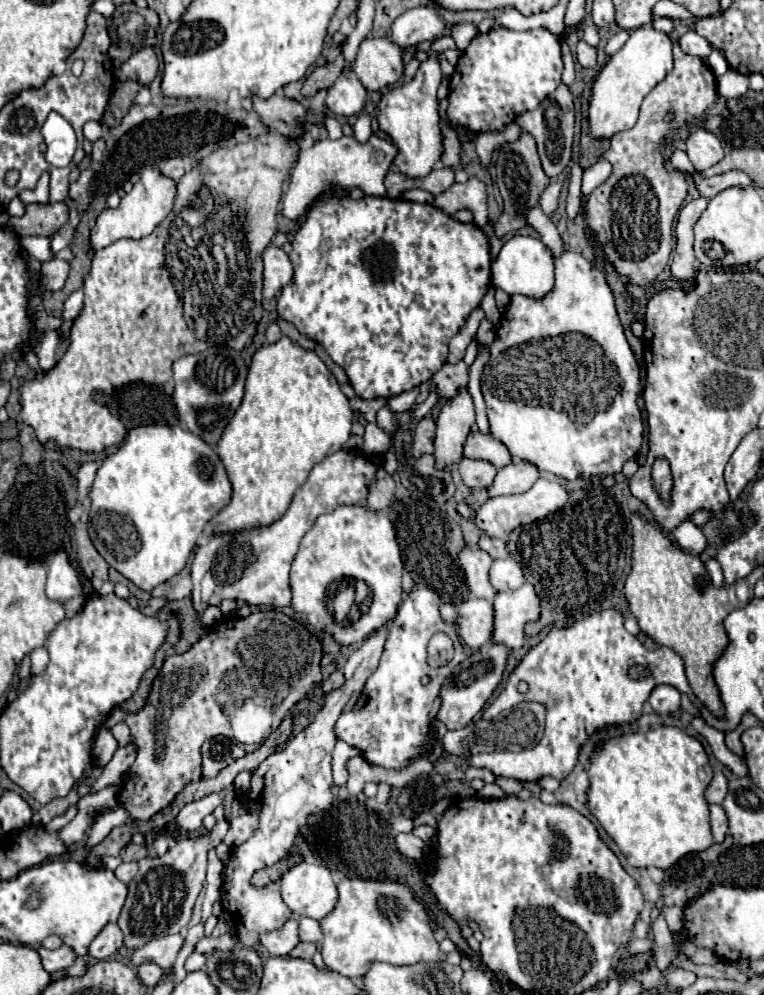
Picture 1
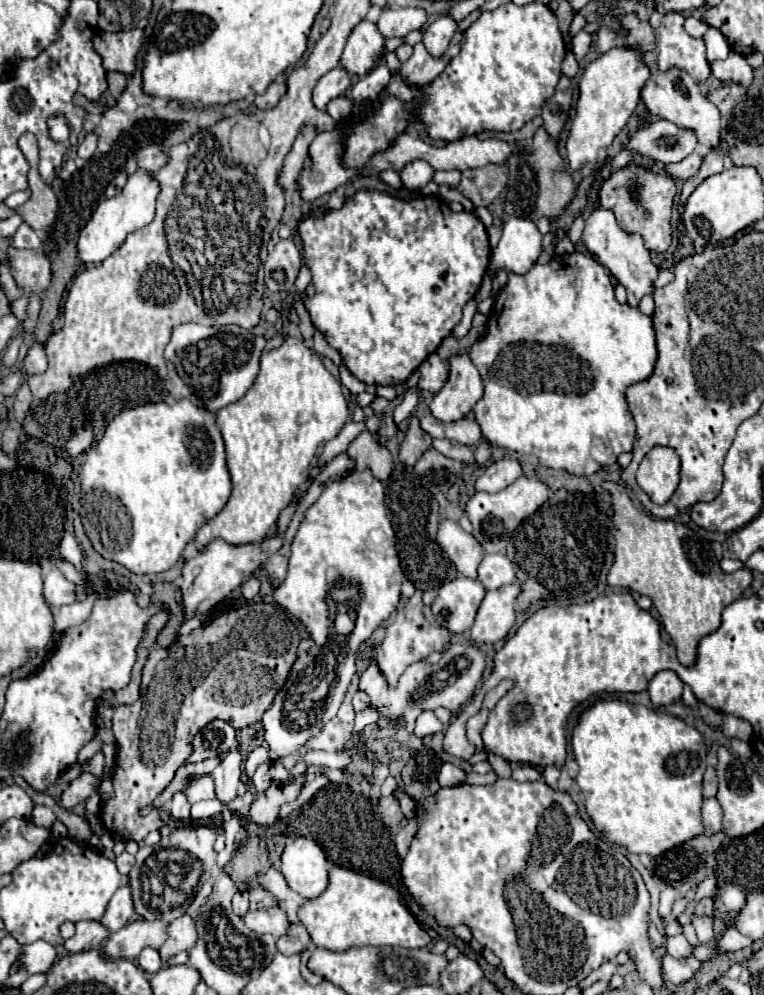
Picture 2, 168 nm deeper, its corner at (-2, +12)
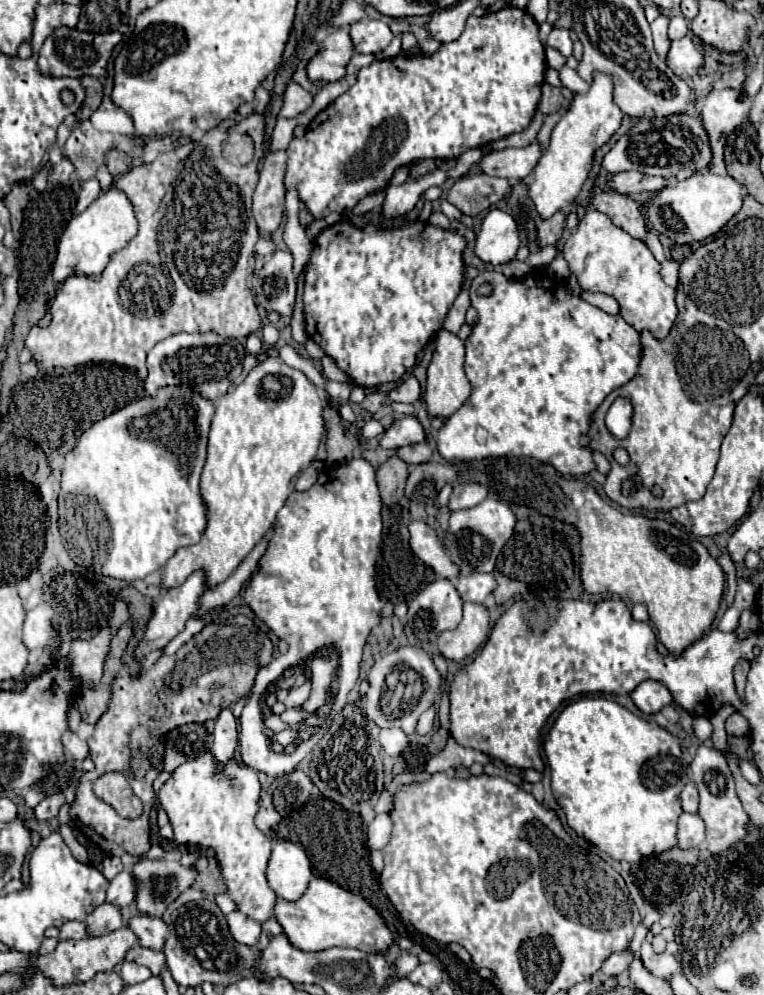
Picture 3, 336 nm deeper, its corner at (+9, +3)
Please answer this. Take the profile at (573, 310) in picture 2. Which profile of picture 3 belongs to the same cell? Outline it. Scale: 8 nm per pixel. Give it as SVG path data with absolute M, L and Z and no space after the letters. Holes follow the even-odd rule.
M480 271L470 285L470 299L472 307L478 311L478 321L466 339L464 363L472 383L472 395L454 415L444 419L444 427L438 431L440 455L456 461L522 455L548 463L558 473L570 477L594 471L596 463L588 437L592 417L610 391L634 379L642 357L640 333L630 327L622 315L606 315L580 295L566 291L566 283L558 283L540 273L508 279L496 271ZM482 283L492 285L490 295L478 293Z

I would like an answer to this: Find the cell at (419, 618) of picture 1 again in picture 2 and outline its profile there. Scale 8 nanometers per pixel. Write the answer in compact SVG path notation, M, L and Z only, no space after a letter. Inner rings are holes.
M417 590L415 596L407 602L405 608L397 610L391 626L387 628L387 636L381 644L381 648L377 650L377 662L381 672L387 676L389 684L397 684L397 678L403 674L403 670L411 664L421 660L423 656L429 656L435 650L445 650L449 644L449 632L445 632L443 628L435 628L423 614L423 602L421 602L421 592Z

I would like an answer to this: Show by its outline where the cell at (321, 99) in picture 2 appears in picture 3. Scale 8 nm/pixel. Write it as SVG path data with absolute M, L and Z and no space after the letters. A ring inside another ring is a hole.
M288 83L280 115L282 117L296 117L298 113L306 111L312 103L314 103L314 97L308 91L304 91L298 83Z

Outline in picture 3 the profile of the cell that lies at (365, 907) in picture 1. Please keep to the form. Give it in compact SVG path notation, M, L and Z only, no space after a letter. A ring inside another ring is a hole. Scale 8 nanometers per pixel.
M314 877L308 891L294 903L278 899L274 915L284 935L300 951L324 951L330 947L354 947L364 953L386 953L394 945L392 929L378 911L360 895L334 885L322 877Z

